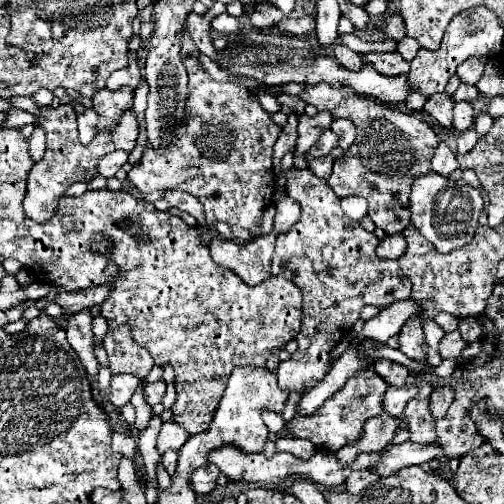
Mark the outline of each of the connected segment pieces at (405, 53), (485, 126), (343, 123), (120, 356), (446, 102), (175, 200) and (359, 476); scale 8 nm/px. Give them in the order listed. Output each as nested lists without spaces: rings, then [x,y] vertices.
[[[405,37],[405,39],[401,39],[401,41],[397,43],[397,51],[401,53],[401,57],[403,57],[403,59],[413,61],[413,59],[417,57],[419,43],[415,43],[415,39],[411,39],[411,37]]]
[[[487,111],[477,113],[477,117],[475,117],[475,131],[477,131],[479,135],[485,135],[485,133],[491,129],[491,125],[493,125],[493,119],[489,117]]]
[[[335,119],[331,123],[331,131],[339,137],[337,147],[341,147],[343,151],[347,151],[355,141],[355,125],[349,119]]]
[[[121,327],[119,331],[109,331],[103,347],[109,355],[111,375],[131,373],[139,379],[145,379],[155,365],[149,351],[143,351],[143,347],[139,347],[131,339],[131,335],[127,335],[127,327]]]
[[[439,93],[439,95],[429,97],[423,109],[431,117],[435,117],[443,127],[451,127],[451,123],[453,123],[453,105],[455,105],[455,101],[447,93]]]
[[[169,189],[165,191],[165,199],[169,201],[171,207],[177,207],[179,211],[185,211],[189,215],[193,215],[197,219],[197,223],[205,223],[205,213],[203,213],[203,205],[199,199],[195,199],[193,195],[185,193],[185,191],[177,191],[177,189]]]
[[[353,471],[353,475],[349,475],[345,481],[345,491],[349,491],[351,495],[359,493],[371,481],[379,481],[379,477],[375,477],[371,471]]]

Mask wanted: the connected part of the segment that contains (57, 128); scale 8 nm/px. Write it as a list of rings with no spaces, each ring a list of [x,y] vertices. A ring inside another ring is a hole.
[[[61,103],[55,107],[41,107],[41,111],[35,117],[35,125],[43,127],[47,135],[47,151],[41,161],[37,161],[29,173],[27,179],[27,195],[23,201],[23,209],[28,218],[43,223],[52,218],[57,203],[65,195],[65,189],[77,181],[91,181],[97,175],[97,161],[115,151],[115,145],[111,143],[111,133],[97,133],[93,143],[87,147],[79,143],[77,139],[77,119],[73,103]]]

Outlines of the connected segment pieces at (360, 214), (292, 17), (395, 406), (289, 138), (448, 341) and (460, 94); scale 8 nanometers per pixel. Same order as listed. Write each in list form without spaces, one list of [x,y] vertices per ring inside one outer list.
[[[345,197],[345,199],[343,199],[343,211],[345,211],[351,219],[359,221],[359,219],[363,219],[363,217],[367,215],[367,203],[365,203],[365,199],[361,199],[361,197]]]
[[[295,9],[289,15],[285,15],[279,23],[275,23],[275,29],[279,29],[281,33],[289,33],[289,35],[305,35],[305,33],[313,33],[315,31],[315,15],[303,11],[303,9]]]
[[[417,381],[413,385],[405,385],[405,387],[387,387],[387,393],[383,397],[383,409],[393,415],[393,417],[399,417],[407,405],[407,401],[411,397],[415,397],[415,391],[417,391]]]
[[[289,117],[287,125],[283,127],[281,137],[275,143],[275,161],[281,161],[281,157],[293,149],[297,143],[297,117]]]
[[[451,331],[451,333],[445,333],[443,341],[439,343],[439,355],[441,359],[455,359],[461,355],[465,343],[459,335],[459,331]]]
[[[461,83],[459,89],[453,93],[455,101],[475,101],[477,97],[479,97],[479,91],[473,85],[465,85],[465,83]]]

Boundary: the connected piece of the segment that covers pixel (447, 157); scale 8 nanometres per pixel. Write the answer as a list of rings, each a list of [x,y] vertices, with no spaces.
[[[441,141],[439,143],[439,147],[437,147],[437,151],[435,151],[435,157],[433,157],[433,161],[431,161],[431,169],[435,171],[435,173],[439,173],[439,175],[451,175],[455,169],[459,169],[459,163],[457,163],[457,159],[455,159],[455,155],[453,155],[453,151]]]

